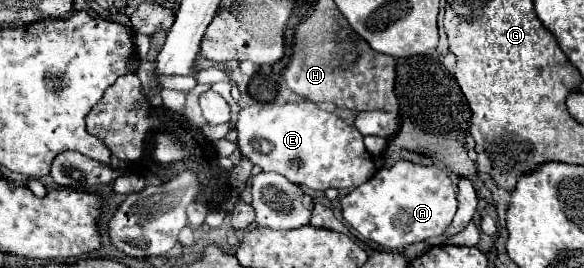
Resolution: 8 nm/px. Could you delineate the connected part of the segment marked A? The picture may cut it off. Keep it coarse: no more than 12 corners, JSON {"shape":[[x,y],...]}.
{"shape":[[397,162],[343,196],[383,250],[443,234],[457,212],[437,166]]}

